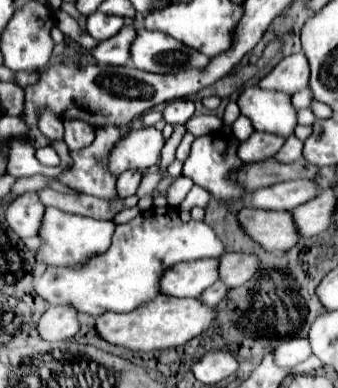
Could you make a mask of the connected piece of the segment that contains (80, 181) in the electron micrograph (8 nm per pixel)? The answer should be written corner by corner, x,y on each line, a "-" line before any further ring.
103,127
97,129
95,143
81,151
71,151
73,167
63,171
55,181
61,185
77,191
77,193
89,193
103,199
115,199
115,177
107,171
105,159
115,145
115,141
121,137
119,129
115,127

